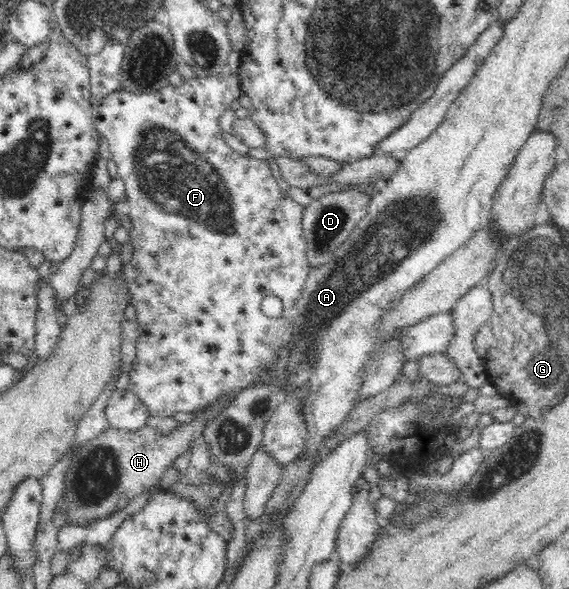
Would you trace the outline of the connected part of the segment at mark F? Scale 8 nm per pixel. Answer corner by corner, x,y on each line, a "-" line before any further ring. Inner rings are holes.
225,72
224,74
216,74
208,78
195,77
194,79
184,80
184,82
179,86
169,84
159,93
136,94
120,88
105,95
103,101
98,103
94,108
95,127
97,128
99,134
104,136
104,138
106,138
106,142
108,142
108,150
110,151
111,159
116,163
118,176
125,182
125,201
128,201
128,204
130,205
129,220
132,223
132,228
131,231
129,231
129,244
133,246
133,257
122,267
121,274
123,274
123,278
125,278
125,282
127,283
127,288
132,296
132,302
136,309
136,318
141,333
137,338
137,355
135,360
132,362
132,369
129,372
129,382
127,388
138,396
138,399
142,402
142,404
144,404
149,416
174,417
174,414
178,414
178,412
194,412
196,410
202,410
204,408
214,406
225,395
238,393
241,389
250,386
250,384
254,384
254,382
258,380
260,372
264,372
266,368
274,368
279,360
279,351
287,341
286,330
290,328
288,320
292,318
292,313
297,312
295,302
300,298
300,291
303,289
304,281
306,280
309,270
311,269
310,261
308,261
306,254
306,240
302,237
302,218
305,212
305,207
300,206
300,204
297,204
292,199
286,199
284,192
280,190
278,184
276,183
276,177
272,175
272,170
268,164
268,159
257,159
256,157
251,157
248,154
239,154
224,141
223,130
219,125
220,116
222,116
224,111
232,107
232,102
234,102
234,100
238,100
241,94
242,89
240,79
238,79
236,75
230,75
-
266,296
278,296
278,298
282,300
283,313
281,314
281,317
272,318
264,314
262,309
260,309
260,303
264,300
264,298
266,298

